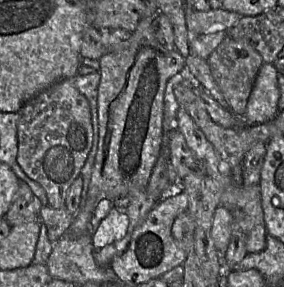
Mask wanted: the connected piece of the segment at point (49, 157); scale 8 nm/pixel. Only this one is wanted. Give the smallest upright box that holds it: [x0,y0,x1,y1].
[17,77,93,209]

